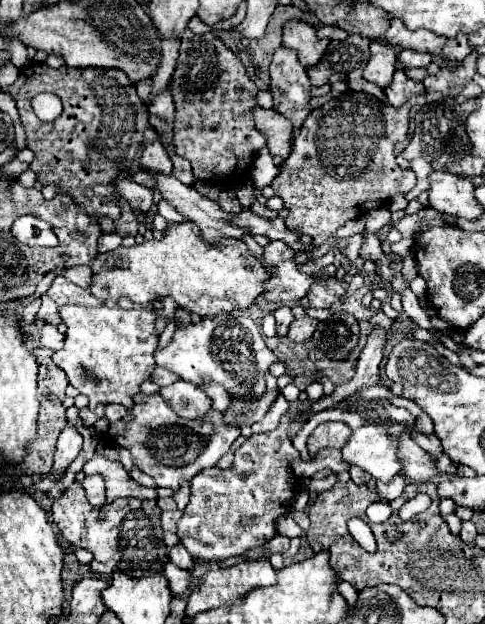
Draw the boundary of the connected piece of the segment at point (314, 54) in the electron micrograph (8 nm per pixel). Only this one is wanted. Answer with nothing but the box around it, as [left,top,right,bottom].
[284,19,328,67]

